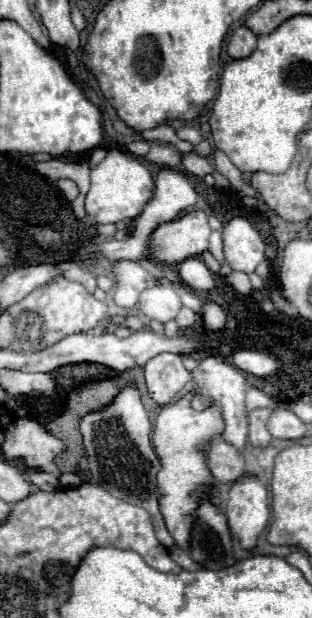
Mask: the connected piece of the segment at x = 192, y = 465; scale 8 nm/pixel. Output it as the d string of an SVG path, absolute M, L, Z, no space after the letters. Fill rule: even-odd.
M180 398L174 404L166 404L154 422L152 444L162 462L162 470L158 472L158 484L160 484L160 494L162 494L160 498L162 516L164 516L168 532L172 534L172 538L176 540L180 548L188 548L190 528L194 522L194 510L198 506L196 498L192 498L190 494L196 490L198 484L214 484L204 464L204 452L208 450L210 440L218 436L222 428L224 424L216 406L204 412L196 412L190 408L190 400L186 398Z

